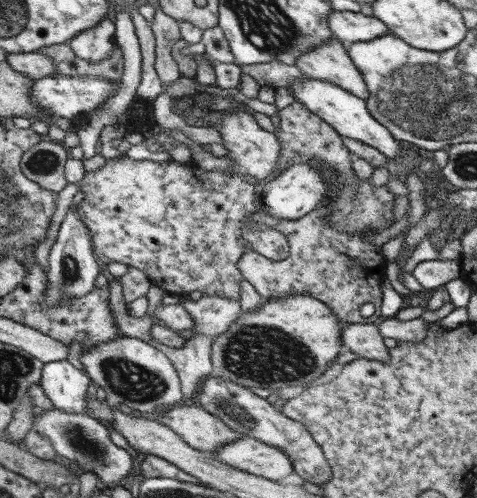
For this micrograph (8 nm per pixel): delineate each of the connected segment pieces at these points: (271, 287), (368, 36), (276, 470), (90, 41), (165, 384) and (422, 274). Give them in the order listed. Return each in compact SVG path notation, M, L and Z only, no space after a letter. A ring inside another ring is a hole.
M323 204L295 220L279 219L263 210L249 214L251 221L263 223L279 232L288 242L289 254L283 260L271 261L247 248L236 262L239 274L264 300L283 298L289 294L307 294L325 303L341 323L370 321L376 324L381 320L381 285L387 261L379 247L365 240L365 236L373 231L338 232L327 221L327 214L329 209ZM365 302L374 306L374 313L368 320L363 320L359 314L359 307Z
M329 8L327 25L336 39L347 43L365 42L390 35L386 25L373 16L363 16L360 12L336 12Z
M242 436L218 449L212 456L232 468L280 482L292 473L292 465L279 448Z
M105 18L90 30L81 31L67 44L78 59L99 62L109 58L116 42L114 35L114 25Z
M121 336L109 342L101 342L82 349L78 360L83 372L105 392L105 402L111 408L123 404L136 414L151 417L181 400L182 394L173 363L159 350L140 339Z
M425 260L418 262L410 274L427 290L437 289L460 276L461 267L454 260Z

